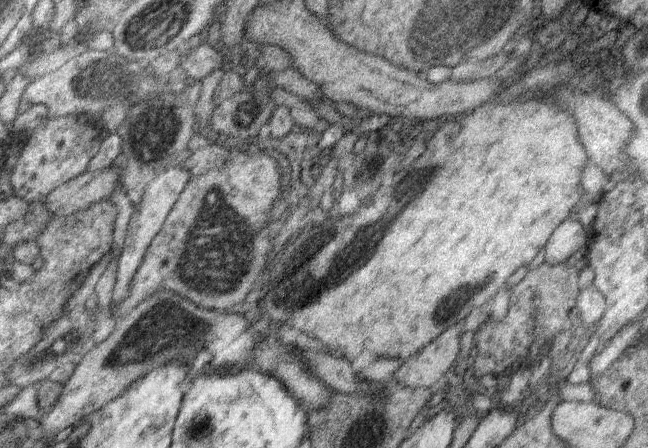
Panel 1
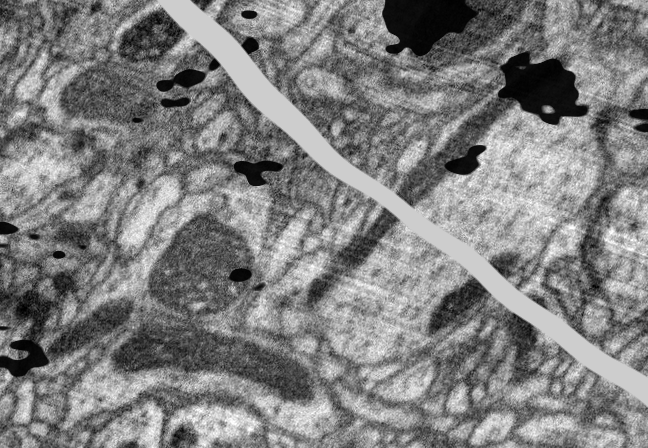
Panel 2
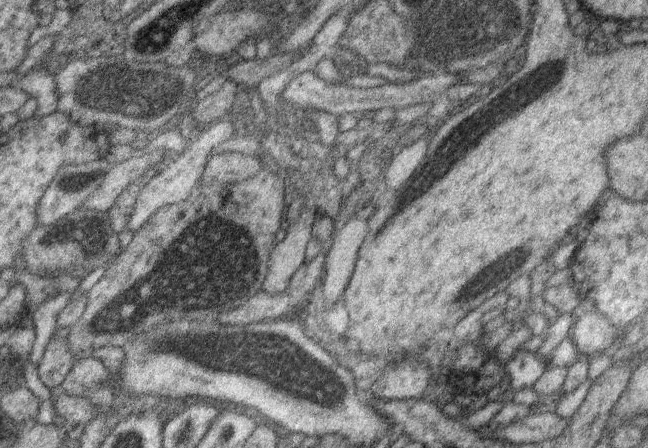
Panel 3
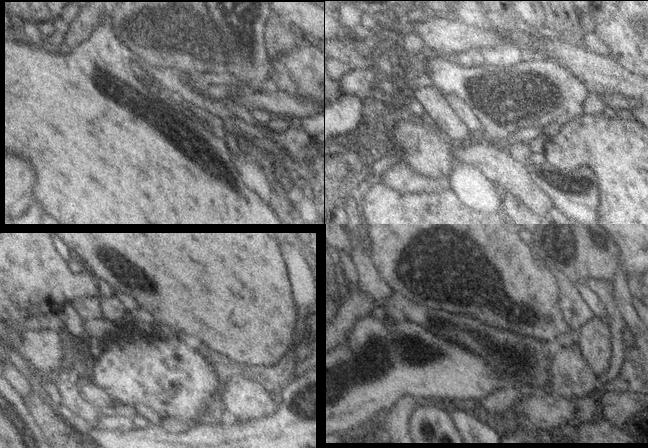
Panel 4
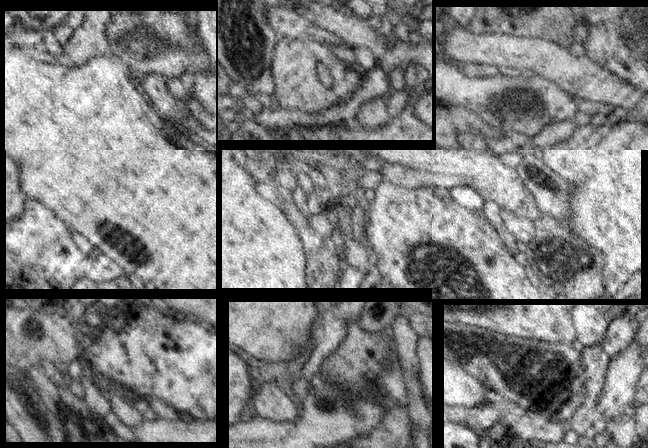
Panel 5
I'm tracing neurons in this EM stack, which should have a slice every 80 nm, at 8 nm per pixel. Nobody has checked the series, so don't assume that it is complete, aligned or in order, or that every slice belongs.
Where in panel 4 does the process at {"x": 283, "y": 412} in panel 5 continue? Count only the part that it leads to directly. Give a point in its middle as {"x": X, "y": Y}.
{"x": 247, "y": 399}

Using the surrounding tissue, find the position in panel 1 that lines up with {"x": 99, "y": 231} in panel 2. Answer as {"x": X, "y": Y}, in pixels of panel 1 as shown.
{"x": 109, "y": 220}

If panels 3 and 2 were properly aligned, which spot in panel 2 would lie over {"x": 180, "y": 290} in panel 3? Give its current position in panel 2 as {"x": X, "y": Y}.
{"x": 171, "y": 300}

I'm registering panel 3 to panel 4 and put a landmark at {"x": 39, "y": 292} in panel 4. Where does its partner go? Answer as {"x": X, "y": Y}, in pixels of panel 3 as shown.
{"x": 600, "y": 284}

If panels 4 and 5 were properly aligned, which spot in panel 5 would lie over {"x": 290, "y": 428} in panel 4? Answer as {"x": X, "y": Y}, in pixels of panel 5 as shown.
{"x": 310, "y": 423}

